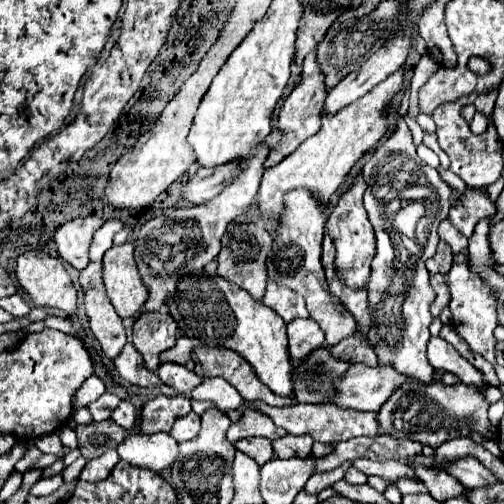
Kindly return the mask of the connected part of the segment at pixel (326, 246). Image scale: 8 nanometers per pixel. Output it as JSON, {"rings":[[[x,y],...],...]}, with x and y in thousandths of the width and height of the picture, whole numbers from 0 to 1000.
{"rings":[[[643,458],[643,478],[639,478],[639,526],[647,538],[647,550],[659,554],[667,546],[667,530],[663,530],[663,514],[667,514],[667,494],[663,482],[651,466],[651,458]]]}

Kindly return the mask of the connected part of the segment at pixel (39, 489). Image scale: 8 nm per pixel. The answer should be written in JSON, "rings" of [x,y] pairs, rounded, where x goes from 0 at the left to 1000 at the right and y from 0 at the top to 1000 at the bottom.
{"rings":[[[103,942],[103,946],[79,946],[79,950],[75,950],[75,954],[63,962],[60,982],[67,982],[67,986],[99,982],[99,978],[107,978],[107,974],[119,966],[119,958],[123,958],[123,946],[119,946],[119,942]]]}

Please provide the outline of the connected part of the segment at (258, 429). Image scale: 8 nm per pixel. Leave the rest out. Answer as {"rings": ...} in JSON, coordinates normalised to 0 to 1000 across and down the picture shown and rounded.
{"rings":[[[488,815],[484,831],[476,839],[456,843],[452,851],[452,871],[460,879],[484,871],[484,867],[528,867],[528,871],[552,871],[560,867],[567,855],[548,847],[528,823],[516,823],[512,815]]]}

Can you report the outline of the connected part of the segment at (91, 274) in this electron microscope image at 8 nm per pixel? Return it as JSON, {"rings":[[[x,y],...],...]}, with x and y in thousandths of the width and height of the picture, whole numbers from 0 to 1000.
{"rings":[[[198,518],[179,522],[159,542],[159,565],[167,573],[167,609],[175,621],[179,653],[198,677],[206,704],[230,712],[250,685],[250,649],[206,577]]]}

